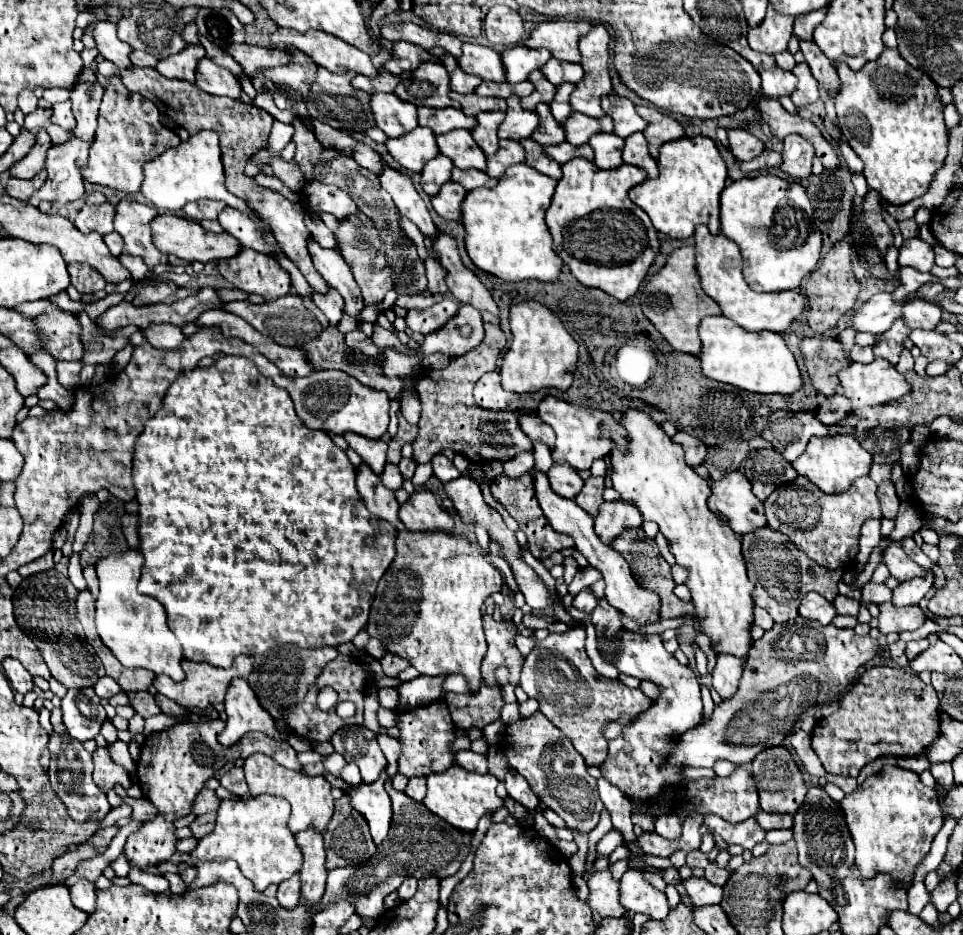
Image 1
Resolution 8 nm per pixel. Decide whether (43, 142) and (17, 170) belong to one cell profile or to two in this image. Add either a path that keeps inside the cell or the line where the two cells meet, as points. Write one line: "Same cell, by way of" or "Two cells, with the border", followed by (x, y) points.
Same cell, by way of (33, 159)

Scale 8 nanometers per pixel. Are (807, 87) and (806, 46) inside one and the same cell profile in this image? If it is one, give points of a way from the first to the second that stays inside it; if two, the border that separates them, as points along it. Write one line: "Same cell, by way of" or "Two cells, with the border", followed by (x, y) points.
Two cells, with the border (805, 62), (808, 64), (808, 67), (810, 68), (812, 75), (816, 78), (816, 81), (819, 83), (820, 87)

